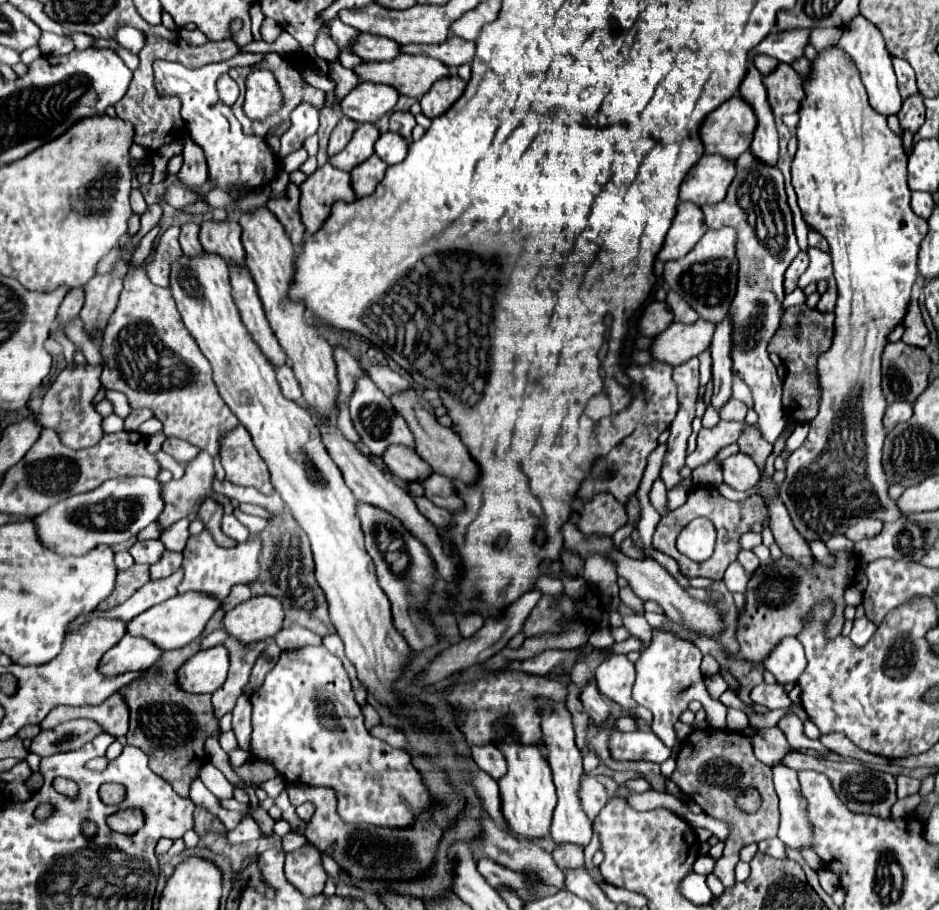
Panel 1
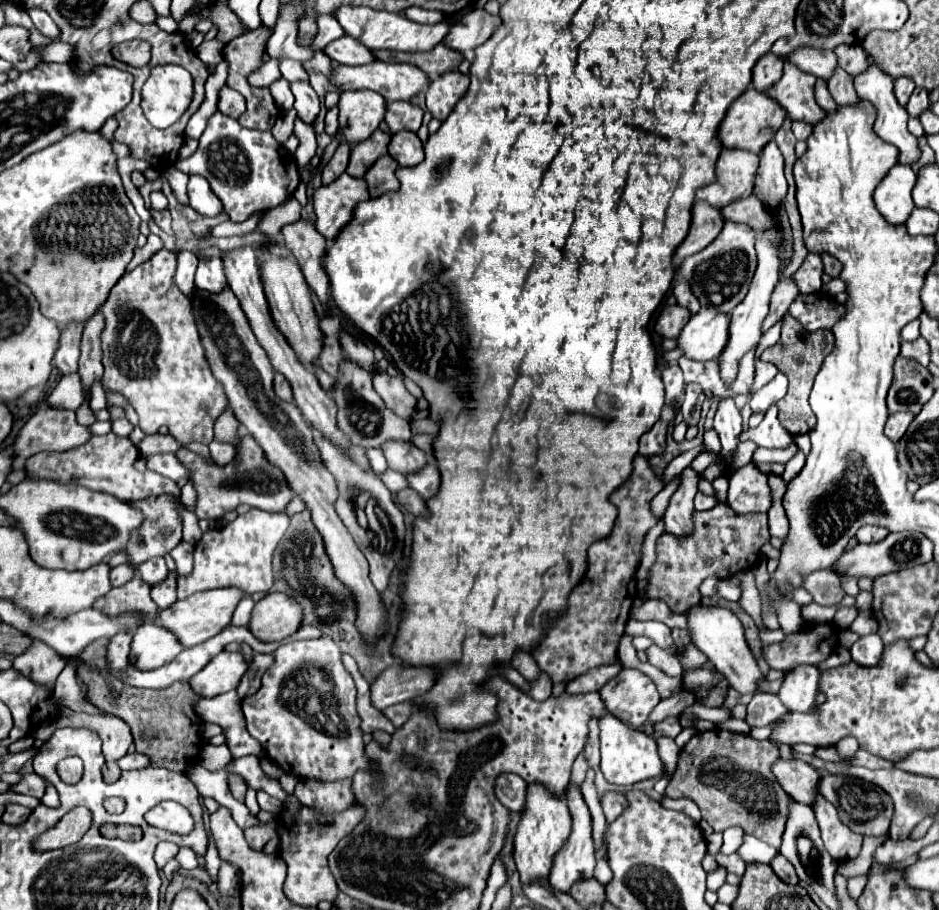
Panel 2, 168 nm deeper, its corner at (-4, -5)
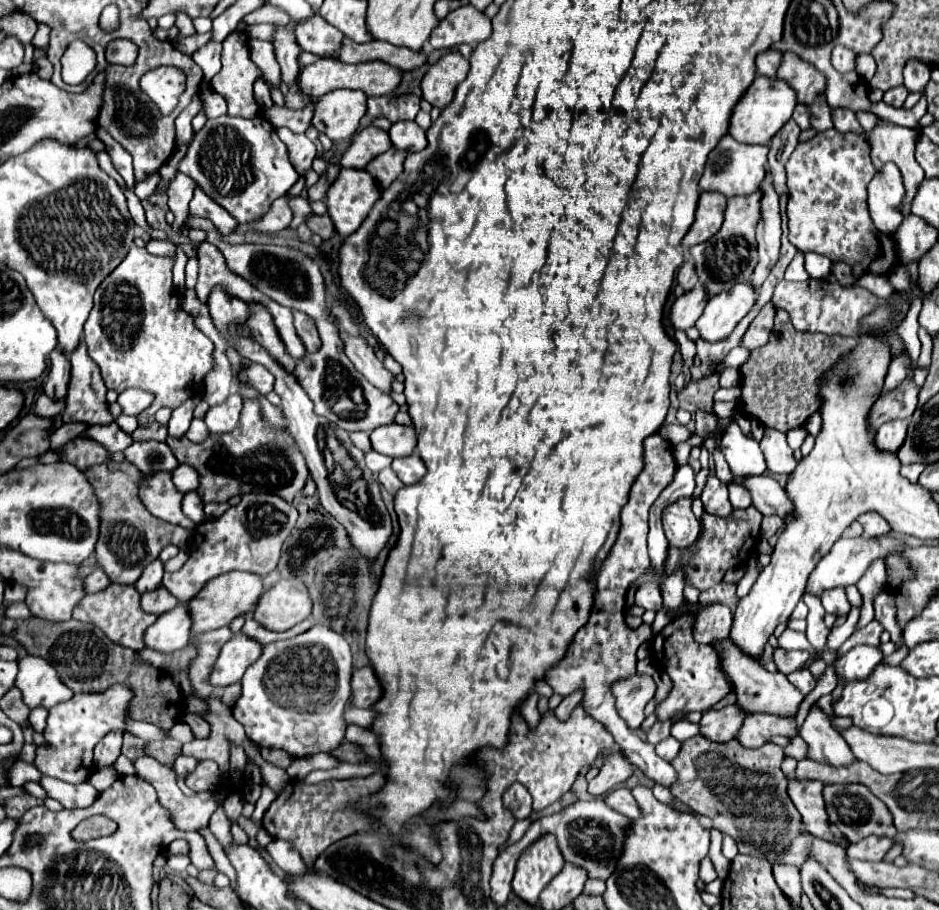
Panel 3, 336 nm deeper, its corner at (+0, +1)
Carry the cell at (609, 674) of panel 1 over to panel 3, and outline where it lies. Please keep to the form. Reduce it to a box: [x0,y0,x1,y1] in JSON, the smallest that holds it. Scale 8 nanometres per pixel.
[613,675,655,731]

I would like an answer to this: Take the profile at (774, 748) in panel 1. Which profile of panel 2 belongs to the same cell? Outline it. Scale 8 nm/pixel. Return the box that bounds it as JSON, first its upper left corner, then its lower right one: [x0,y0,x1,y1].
[773,759,819,805]

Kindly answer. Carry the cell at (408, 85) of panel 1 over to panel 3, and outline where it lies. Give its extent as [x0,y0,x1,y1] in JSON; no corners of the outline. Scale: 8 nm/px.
[297,59,401,97]

